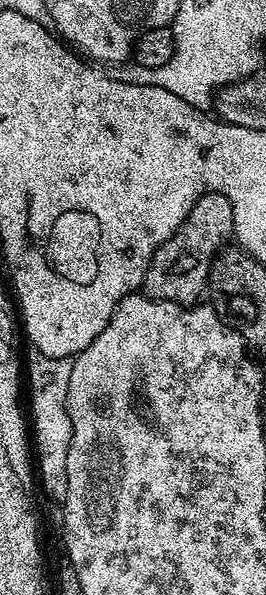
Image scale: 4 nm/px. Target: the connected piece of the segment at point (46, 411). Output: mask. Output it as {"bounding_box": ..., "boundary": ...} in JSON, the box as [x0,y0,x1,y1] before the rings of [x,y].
{"bounding_box":[26,352,72,504],"boundary":[[[35,352],[29,353],[27,362],[26,358],[26,398],[32,401],[32,418],[30,414],[30,434],[34,439],[34,470],[38,475],[38,486],[45,490],[50,497],[56,501],[56,504],[63,503],[65,496],[68,494],[68,485],[66,484],[66,452],[70,452],[70,436],[72,435],[72,425],[70,424],[70,416],[68,415],[68,389],[70,388],[70,372],[72,371],[72,364],[69,359],[66,358],[51,358],[45,354],[37,354]]]}

